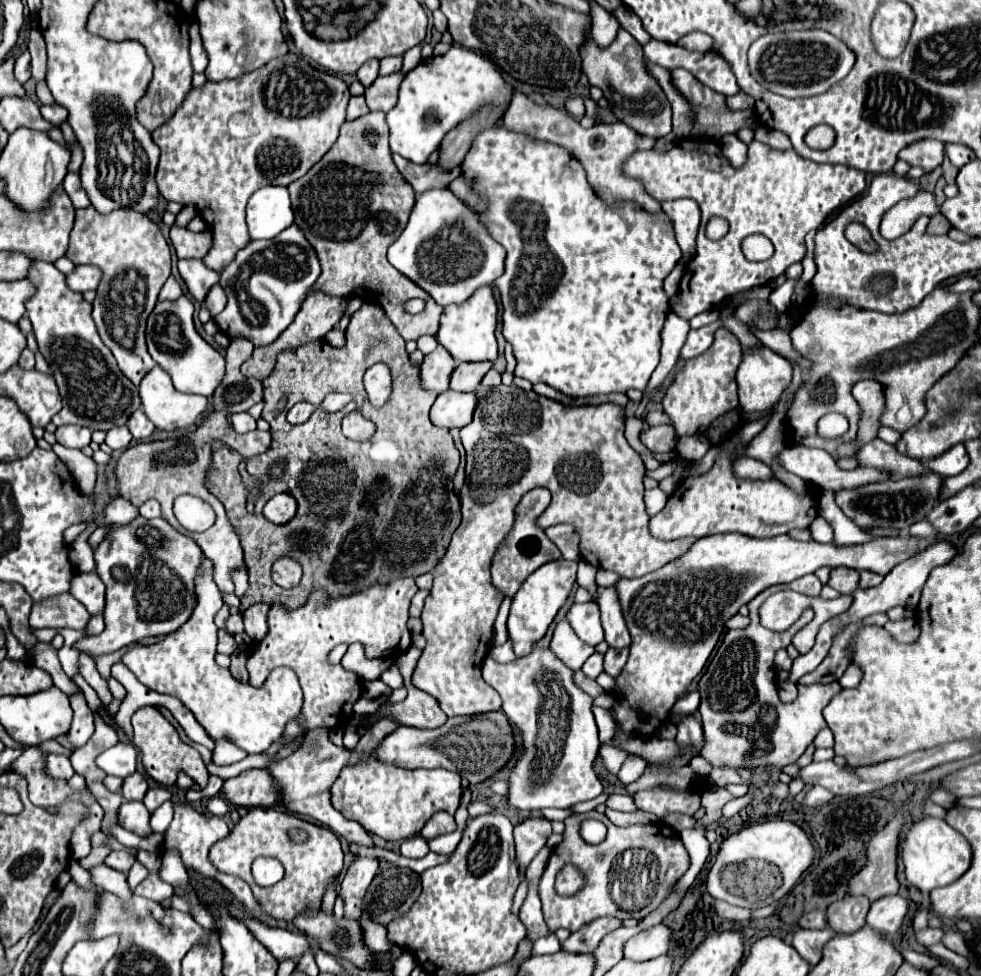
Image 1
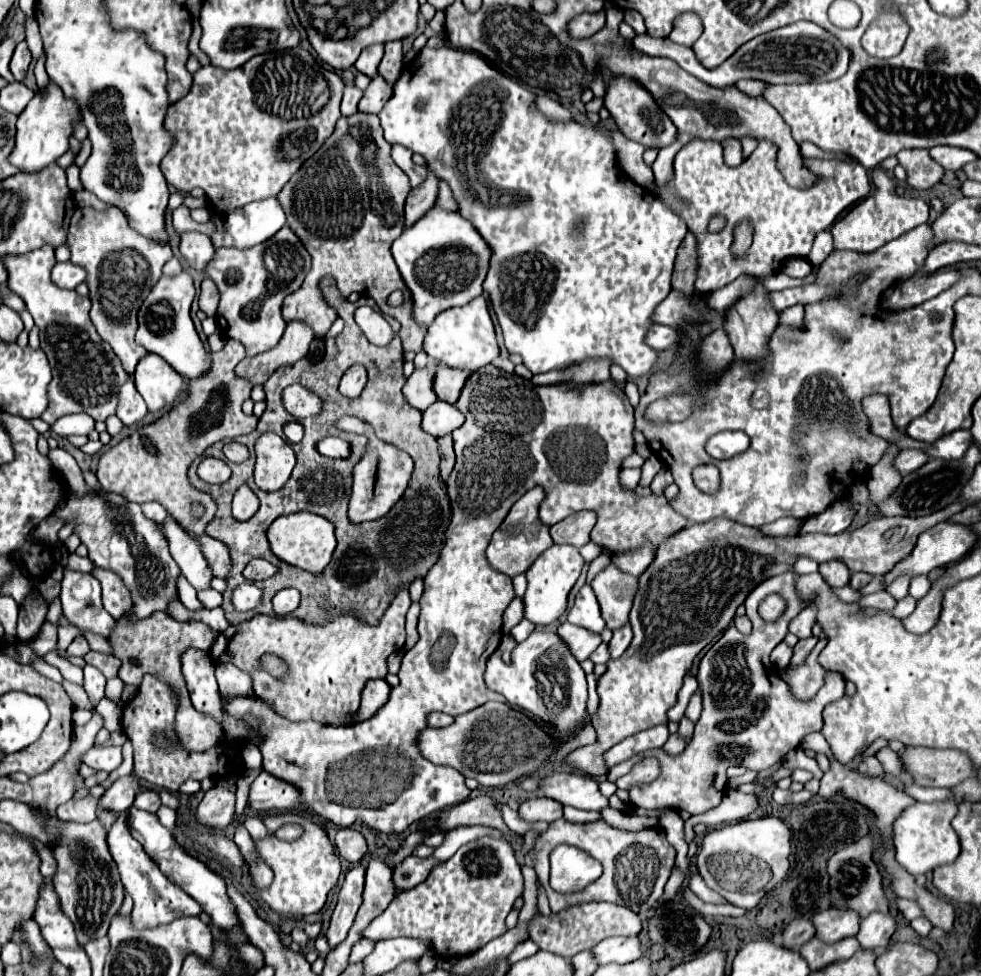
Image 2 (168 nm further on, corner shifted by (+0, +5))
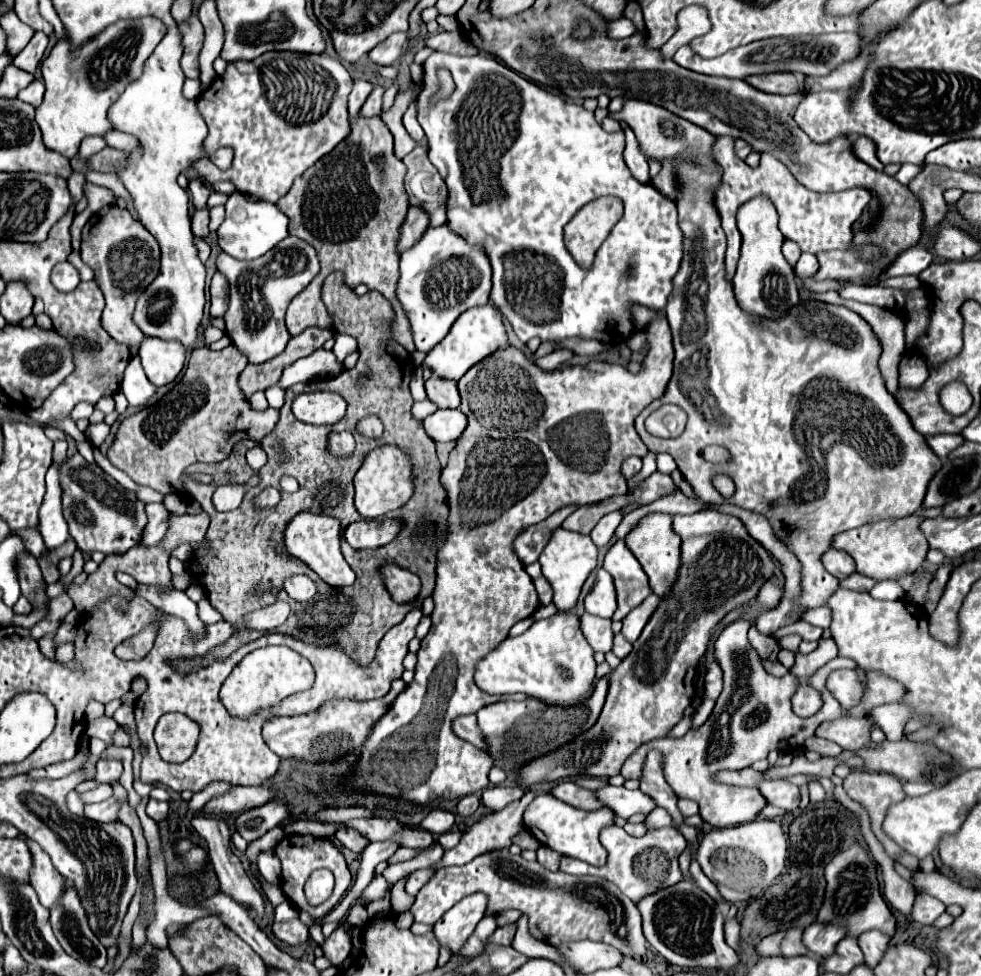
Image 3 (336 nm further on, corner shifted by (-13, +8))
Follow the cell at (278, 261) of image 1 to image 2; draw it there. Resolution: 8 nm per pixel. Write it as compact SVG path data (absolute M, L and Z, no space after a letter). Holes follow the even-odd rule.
M282 227L274 239L268 239L258 247L248 247L246 251L236 251L236 247L216 249L206 273L220 289L220 305L216 313L220 333L244 343L250 357L272 349L286 327L286 321L282 319L282 303L286 295L302 285L308 271L310 253L290 227Z

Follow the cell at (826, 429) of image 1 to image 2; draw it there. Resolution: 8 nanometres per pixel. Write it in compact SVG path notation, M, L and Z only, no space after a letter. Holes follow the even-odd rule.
M904 449L904 451L900 451L896 455L896 459L892 461L892 465L894 465L894 469L900 475L906 475L906 473L912 473L918 467L922 467L926 461L928 461L928 457L922 451L918 451L918 449Z

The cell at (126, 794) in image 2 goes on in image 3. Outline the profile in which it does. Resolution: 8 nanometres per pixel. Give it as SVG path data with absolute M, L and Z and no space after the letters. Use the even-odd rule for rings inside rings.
M107 798L99 804L89 804L85 806L85 816L89 820L95 820L99 824L107 824L107 822L117 822L117 810L119 804L115 798Z

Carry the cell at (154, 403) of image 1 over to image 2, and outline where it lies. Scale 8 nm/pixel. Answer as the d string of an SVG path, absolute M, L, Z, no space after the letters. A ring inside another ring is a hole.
M154 353L138 363L134 381L152 413L170 411L186 395L188 387L188 381Z

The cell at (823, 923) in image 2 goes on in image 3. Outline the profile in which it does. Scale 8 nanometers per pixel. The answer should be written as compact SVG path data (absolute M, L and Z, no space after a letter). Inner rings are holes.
M811 924L803 930L805 948L813 952L819 960L831 956L841 938L845 938L845 930L831 924Z

